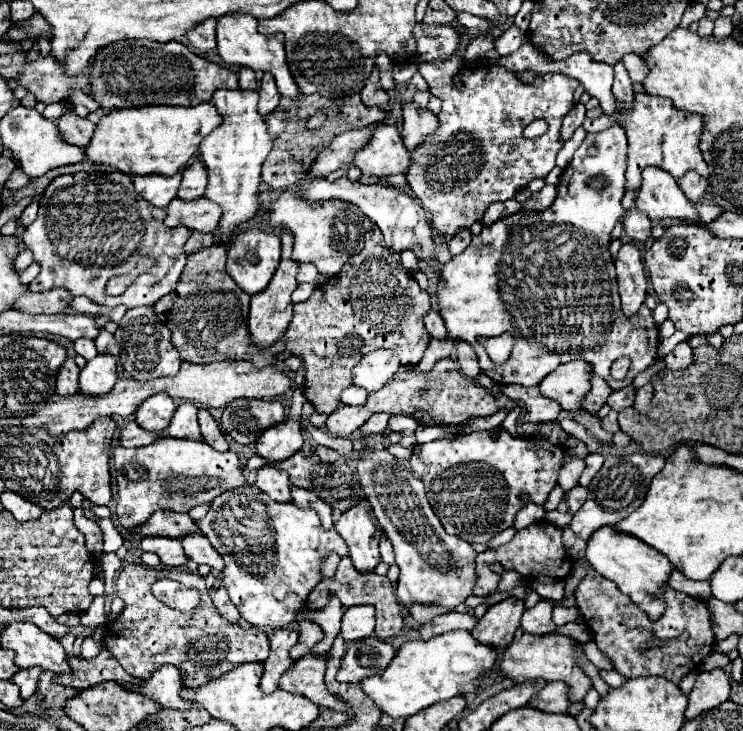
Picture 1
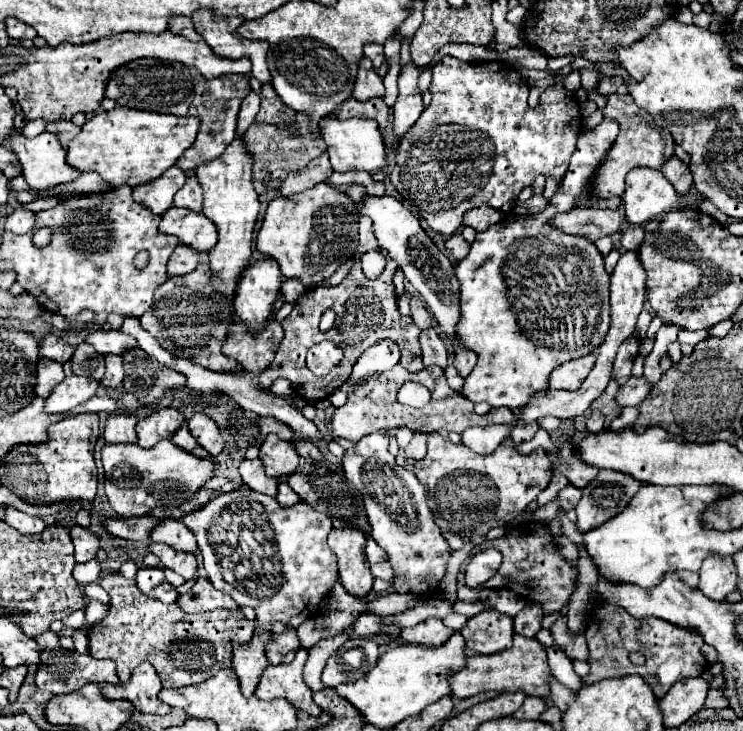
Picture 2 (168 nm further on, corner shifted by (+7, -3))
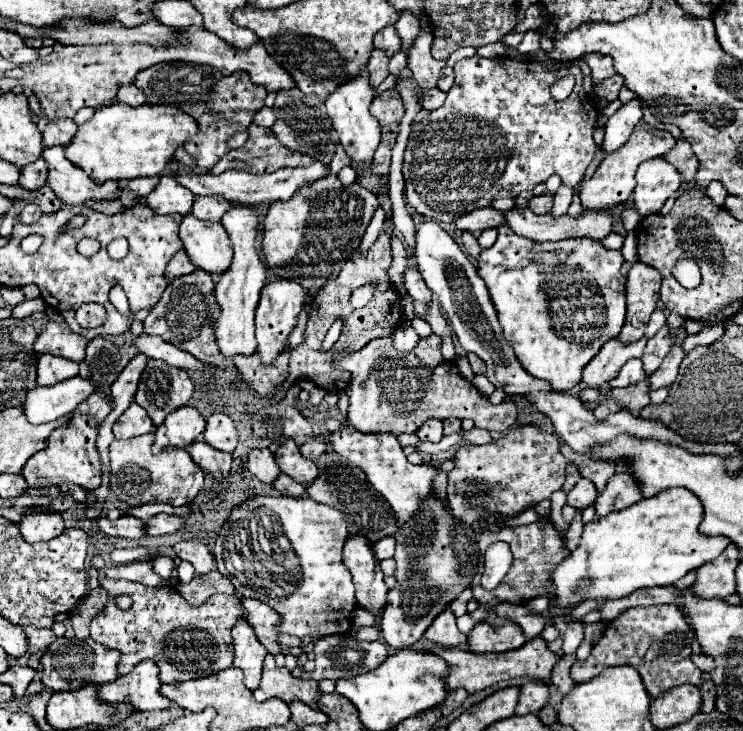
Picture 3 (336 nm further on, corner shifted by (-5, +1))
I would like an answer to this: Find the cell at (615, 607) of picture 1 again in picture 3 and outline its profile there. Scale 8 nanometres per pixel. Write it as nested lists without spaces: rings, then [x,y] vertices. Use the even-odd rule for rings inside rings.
[[[652,605],[652,607],[634,607],[620,613],[606,631],[600,641],[592,647],[592,653],[584,661],[576,661],[570,669],[570,675],[576,683],[586,683],[596,677],[600,671],[612,665],[630,665],[634,667],[648,691],[654,699],[668,691],[672,685],[700,685],[702,671],[690,661],[692,655],[692,639],[694,631],[684,619],[684,613],[676,605]]]

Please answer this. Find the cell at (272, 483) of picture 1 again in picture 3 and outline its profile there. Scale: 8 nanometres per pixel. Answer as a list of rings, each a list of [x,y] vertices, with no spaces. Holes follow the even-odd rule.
[[[252,449],[248,453],[248,469],[262,483],[272,483],[280,475],[280,467],[270,449]]]

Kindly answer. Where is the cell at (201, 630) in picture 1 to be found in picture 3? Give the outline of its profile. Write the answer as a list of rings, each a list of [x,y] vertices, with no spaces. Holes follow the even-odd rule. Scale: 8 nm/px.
[[[108,577],[100,583],[108,591],[108,603],[104,611],[92,619],[90,637],[122,653],[118,663],[120,675],[132,671],[142,659],[152,659],[158,665],[162,683],[182,683],[232,667],[230,629],[242,613],[236,595],[212,595],[200,605],[200,613],[192,617],[192,609],[196,607],[190,607],[174,587],[146,587],[142,583],[112,581]],[[118,595],[130,595],[134,605],[128,611],[120,611],[114,605]]]

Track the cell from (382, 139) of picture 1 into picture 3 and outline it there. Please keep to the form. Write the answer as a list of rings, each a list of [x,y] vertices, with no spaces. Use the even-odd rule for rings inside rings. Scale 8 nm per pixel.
[[[364,69],[356,79],[350,79],[348,83],[342,83],[340,89],[336,89],[332,95],[328,95],[326,99],[326,111],[328,117],[334,123],[334,129],[340,135],[340,143],[346,149],[346,153],[354,159],[354,169],[362,169],[368,171],[370,163],[372,163],[372,155],[380,143],[380,123],[376,121],[376,117],[370,115],[370,103],[374,101],[376,93],[368,83],[368,71]]]

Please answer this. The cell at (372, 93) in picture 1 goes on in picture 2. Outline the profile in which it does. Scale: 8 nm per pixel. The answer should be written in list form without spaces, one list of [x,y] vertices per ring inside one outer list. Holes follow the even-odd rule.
[[[364,57],[360,61],[360,69],[358,69],[358,77],[354,83],[354,91],[352,97],[358,101],[370,101],[374,97],[382,97],[384,95],[384,85],[380,75],[374,71],[372,61],[368,57]]]

